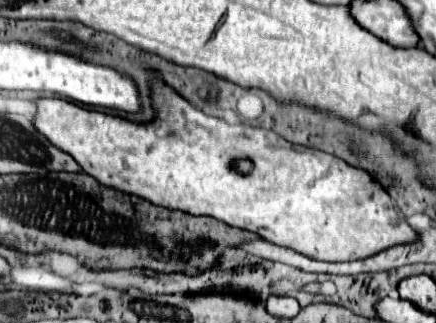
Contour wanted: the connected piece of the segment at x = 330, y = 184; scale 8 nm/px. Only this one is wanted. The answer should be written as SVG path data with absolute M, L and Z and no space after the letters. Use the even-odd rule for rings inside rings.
M157 73L151 77L151 105L157 113L155 119L151 123L133 123L123 117L85 109L65 99L35 99L37 113L33 123L41 135L45 135L57 149L69 153L87 175L95 177L105 187L137 195L153 205L191 215L215 217L231 227L253 231L269 243L295 249L317 261L365 259L389 247L417 241L417 231L407 221L397 221L399 213L395 211L393 199L365 169L351 167L323 151L319 151L317 159L315 149L293 145L267 129L255 131L251 127L251 137L245 137L243 125L229 125L223 119L209 117L195 109L187 99L165 85ZM241 159L253 163L253 169L247 175L235 167Z

